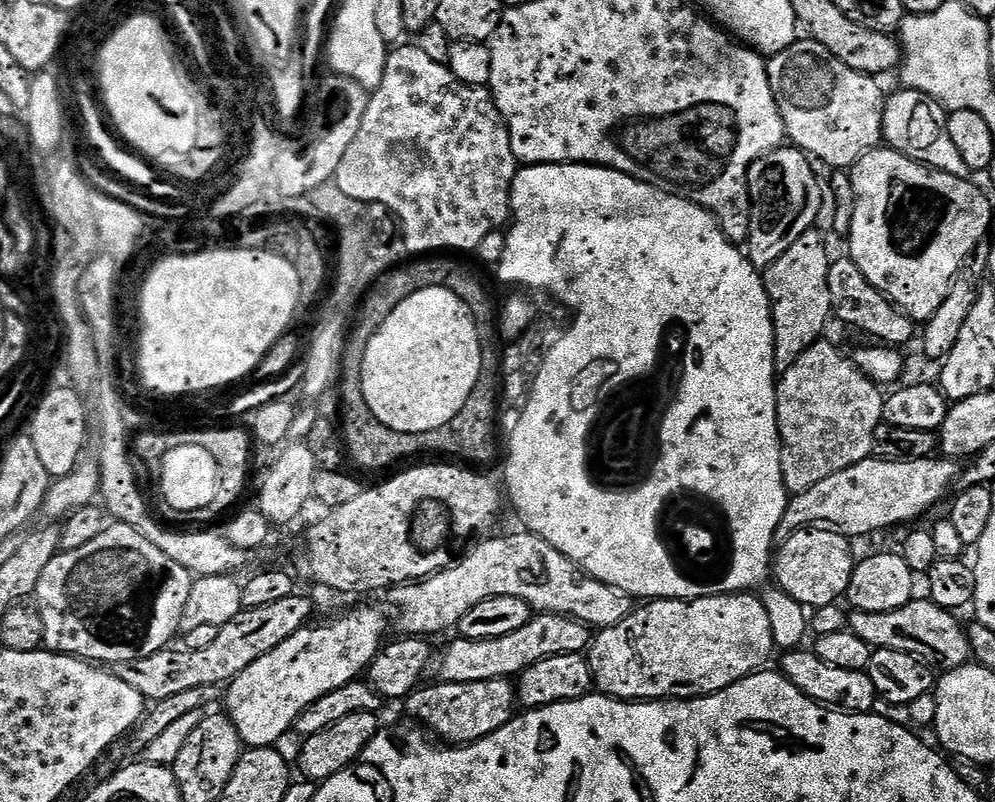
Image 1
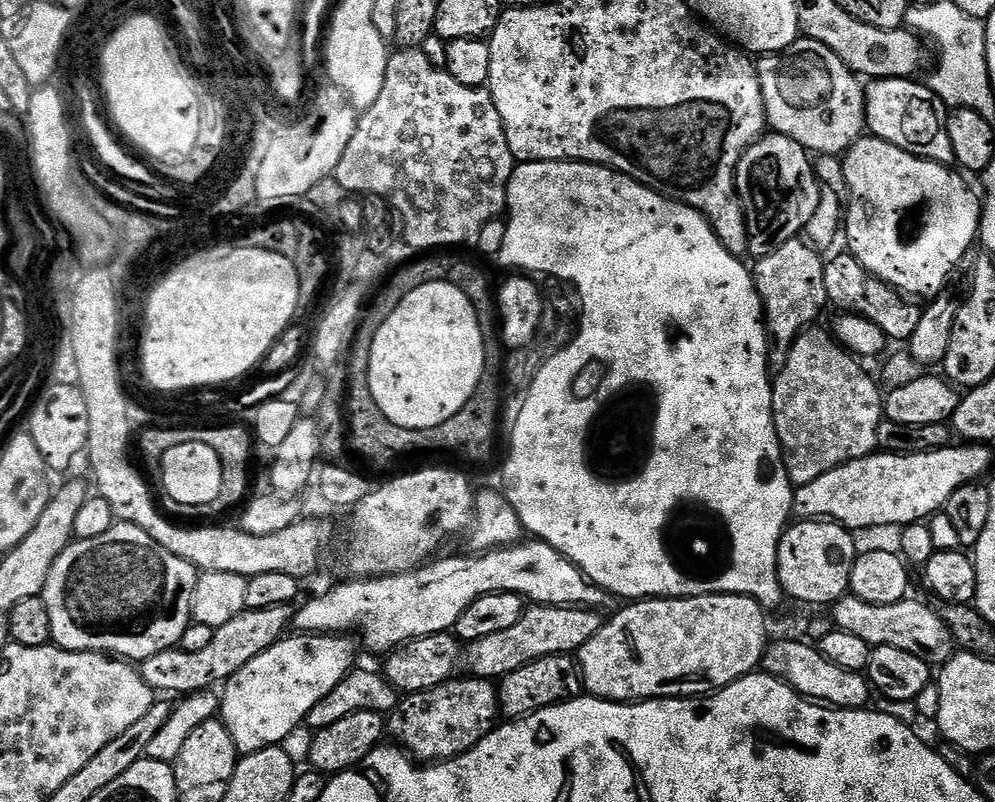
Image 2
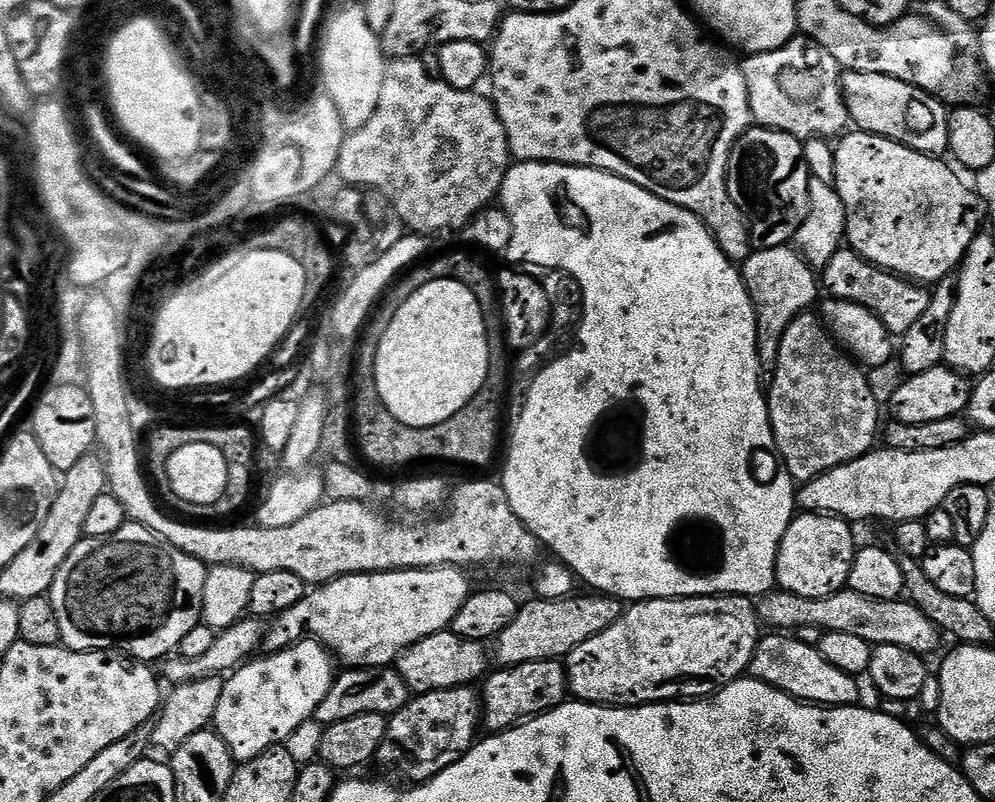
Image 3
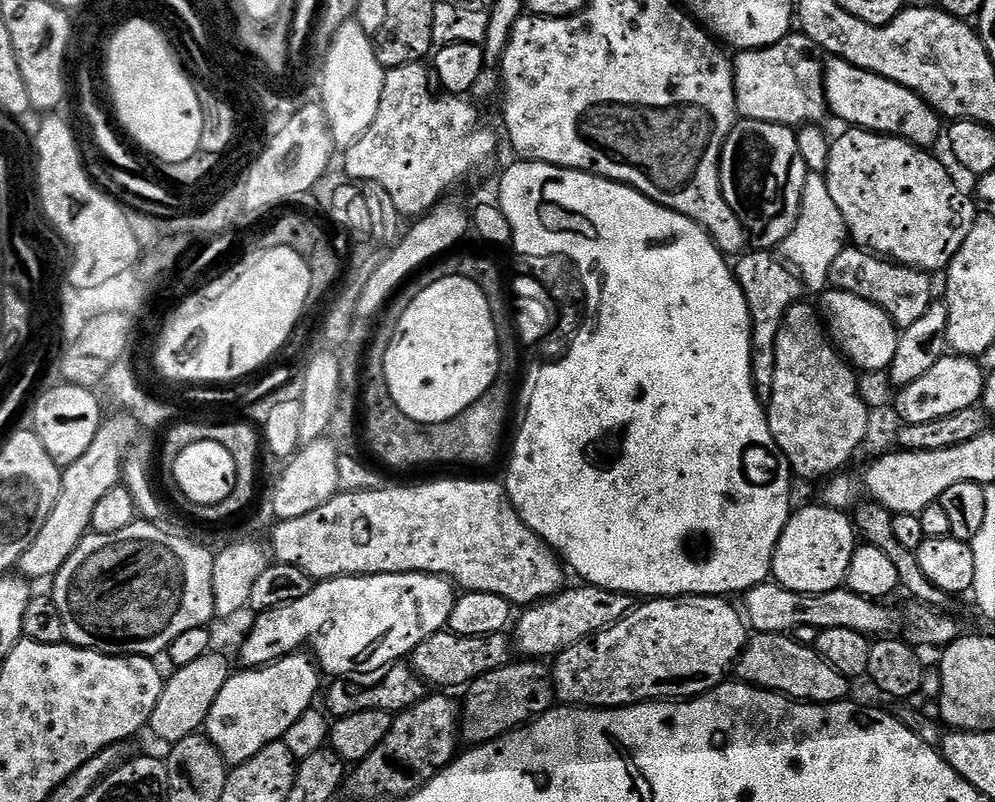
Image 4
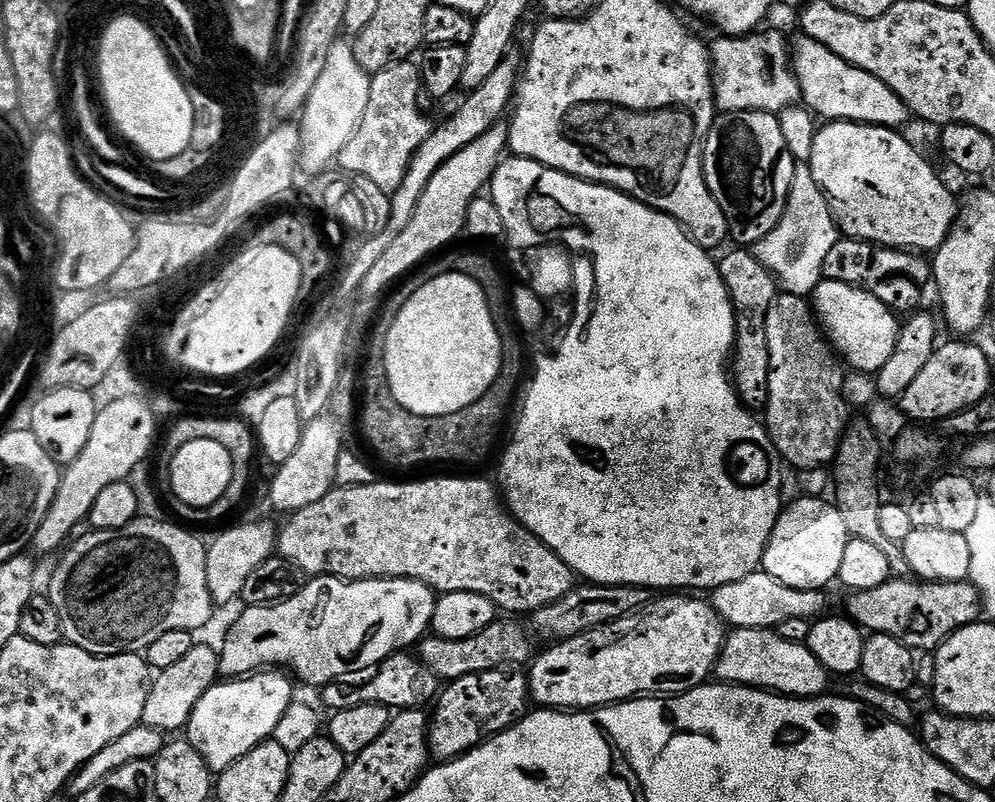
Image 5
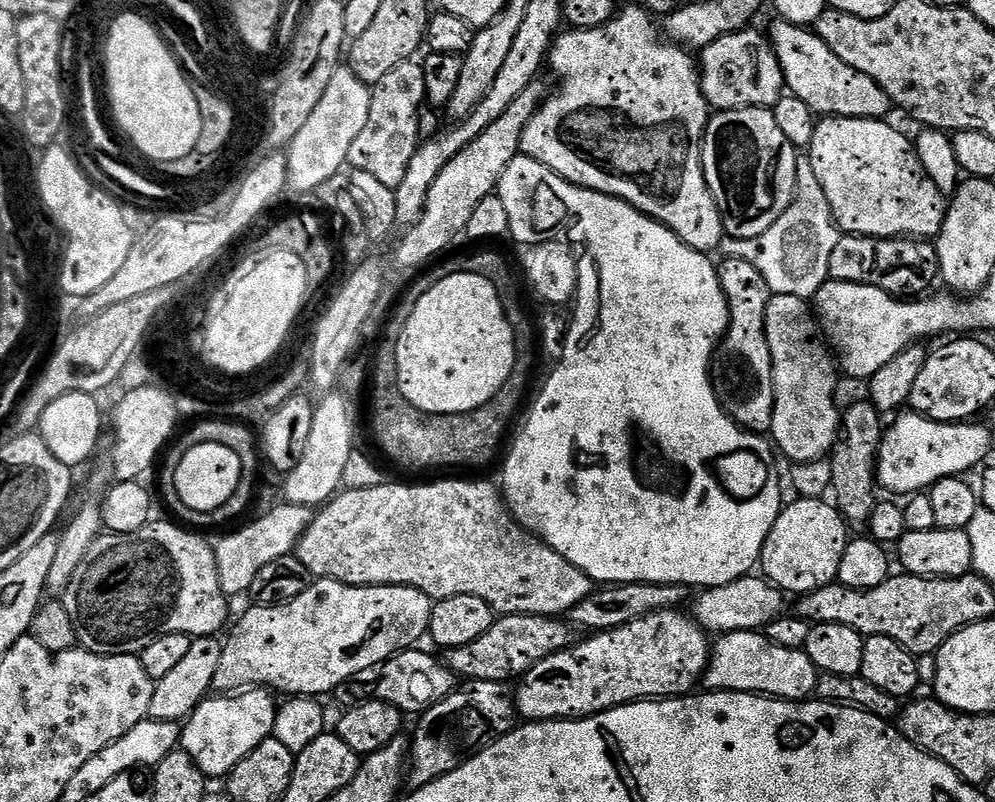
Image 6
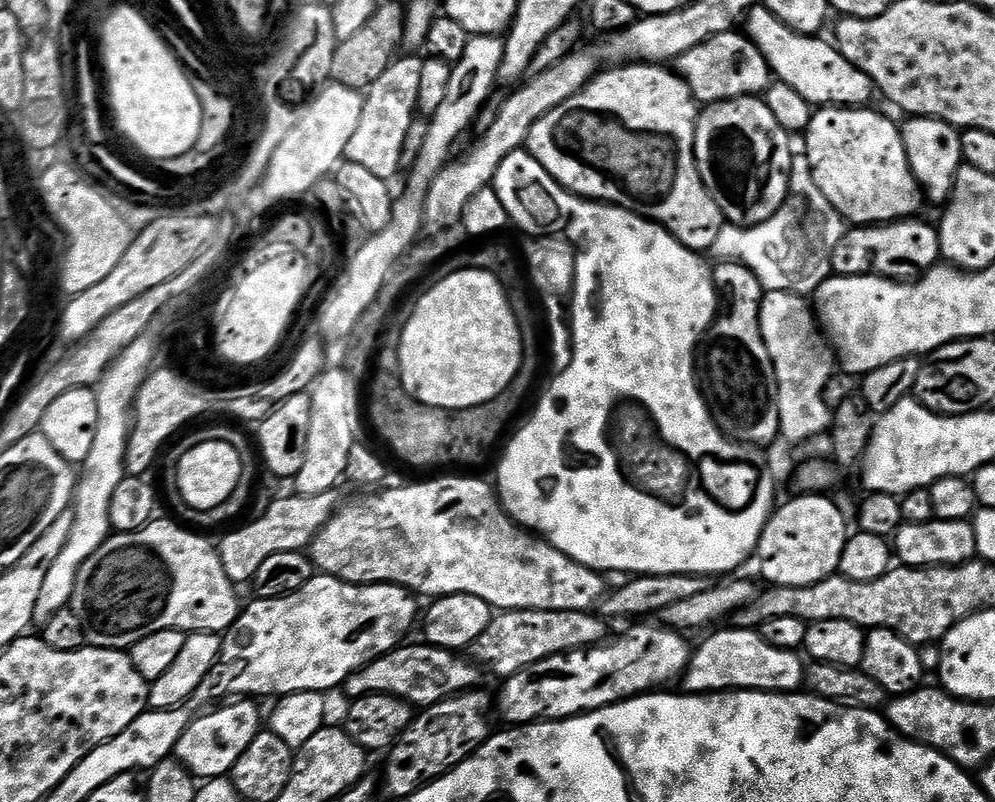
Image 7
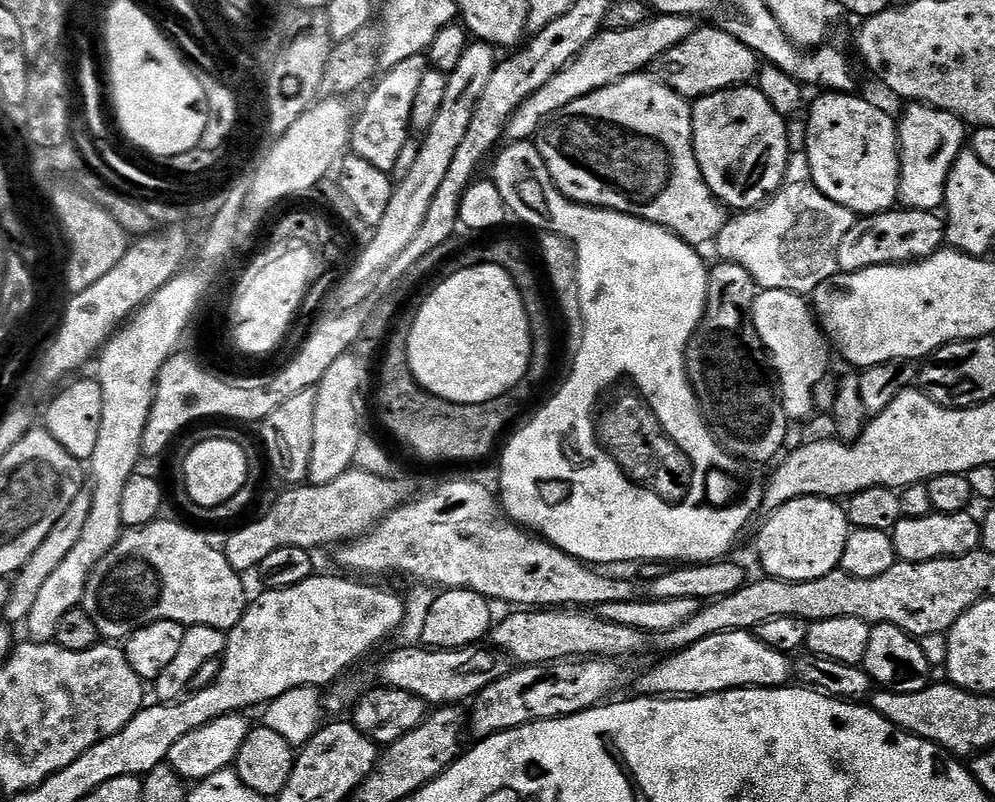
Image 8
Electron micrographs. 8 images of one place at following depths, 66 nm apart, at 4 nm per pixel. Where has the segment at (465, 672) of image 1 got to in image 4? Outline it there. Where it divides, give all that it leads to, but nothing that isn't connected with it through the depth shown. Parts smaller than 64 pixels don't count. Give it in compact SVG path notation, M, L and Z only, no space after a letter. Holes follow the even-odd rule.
M580 586L584 588L565 587L556 593L555 596L548 597L538 604L525 607L524 612L519 613L518 619L515 621L516 640L514 636L514 648L520 651L519 655L524 658L555 658L560 653L565 652L570 646L574 646L578 642L582 642L587 636L592 636L595 632L601 632L603 628L608 628L612 624L617 624L624 619L634 607L633 597L627 592L615 592L614 590L606 590L605 588L594 588L591 586Z

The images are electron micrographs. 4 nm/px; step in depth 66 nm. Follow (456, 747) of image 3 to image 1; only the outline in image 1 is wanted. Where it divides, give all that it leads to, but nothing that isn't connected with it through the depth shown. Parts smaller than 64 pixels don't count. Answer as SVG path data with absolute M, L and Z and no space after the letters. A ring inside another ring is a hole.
M511 679L487 680L486 682L435 682L429 688L417 687L411 696L407 697L408 712L413 721L419 722L429 733L437 736L437 741L448 746L467 746L476 744L482 738L502 730L502 726L509 724L518 712L518 688Z

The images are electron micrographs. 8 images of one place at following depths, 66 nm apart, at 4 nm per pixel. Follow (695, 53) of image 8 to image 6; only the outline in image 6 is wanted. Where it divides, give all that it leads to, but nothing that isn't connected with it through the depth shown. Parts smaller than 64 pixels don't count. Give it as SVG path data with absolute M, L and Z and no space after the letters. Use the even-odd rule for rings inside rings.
M752 31L731 32L710 42L710 46L699 53L700 88L704 91L709 109L716 112L729 112L735 108L771 109L785 95L782 66L772 48L771 39L765 33L763 36Z

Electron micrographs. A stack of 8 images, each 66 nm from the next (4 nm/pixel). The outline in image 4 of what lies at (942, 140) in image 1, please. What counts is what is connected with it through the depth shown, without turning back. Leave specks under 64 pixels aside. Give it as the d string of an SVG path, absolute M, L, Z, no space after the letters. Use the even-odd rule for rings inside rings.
M832 58L827 61L824 93L828 99L829 113L845 120L848 123L845 125L852 128L863 128L865 132L879 132L885 136L898 136L925 150L931 149L931 144L939 136L941 139L942 117L921 96L914 94L914 90L906 90L906 86L898 86L898 82L890 82L845 60Z

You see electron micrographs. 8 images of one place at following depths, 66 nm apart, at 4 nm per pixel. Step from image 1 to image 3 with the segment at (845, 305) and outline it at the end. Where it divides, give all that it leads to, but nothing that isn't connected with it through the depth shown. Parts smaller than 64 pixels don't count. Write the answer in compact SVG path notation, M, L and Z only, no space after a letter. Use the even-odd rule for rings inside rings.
M848 246L841 247L822 269L822 288L833 300L849 300L873 312L896 338L902 338L906 330L910 330L910 326L922 318L923 312L930 307L933 295L927 287L871 264Z

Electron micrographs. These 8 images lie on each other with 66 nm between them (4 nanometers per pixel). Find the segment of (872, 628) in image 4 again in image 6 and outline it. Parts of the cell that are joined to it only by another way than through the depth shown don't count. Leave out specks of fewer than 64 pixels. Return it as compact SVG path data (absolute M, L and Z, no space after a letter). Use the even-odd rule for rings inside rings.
M760 574L743 576L734 582L726 582L726 586L705 588L697 596L700 597L696 601L695 599L691 601L693 604L690 615L709 634L764 630L767 629L770 621L777 620L786 612L785 593Z

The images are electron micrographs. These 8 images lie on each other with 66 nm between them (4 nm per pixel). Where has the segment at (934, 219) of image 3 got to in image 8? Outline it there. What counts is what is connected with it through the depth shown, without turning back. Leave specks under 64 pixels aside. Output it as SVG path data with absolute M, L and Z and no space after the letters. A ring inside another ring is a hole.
M825 91L808 112L809 170L818 190L857 217L891 212L900 198L898 124L857 94Z

